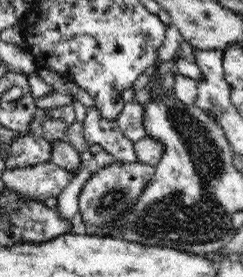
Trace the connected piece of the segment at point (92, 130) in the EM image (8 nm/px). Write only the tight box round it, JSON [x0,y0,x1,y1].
[81,106,137,163]

